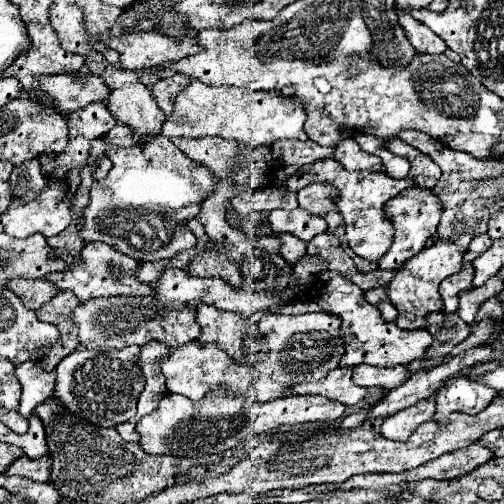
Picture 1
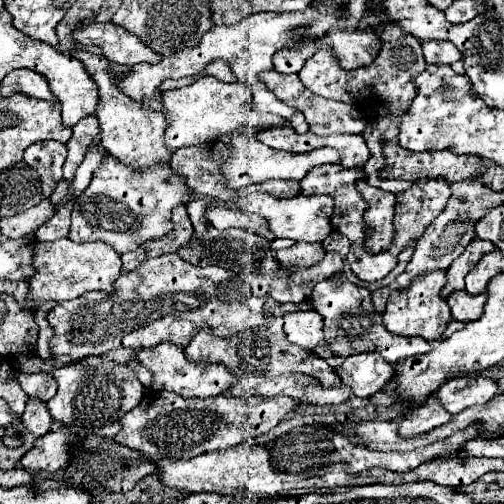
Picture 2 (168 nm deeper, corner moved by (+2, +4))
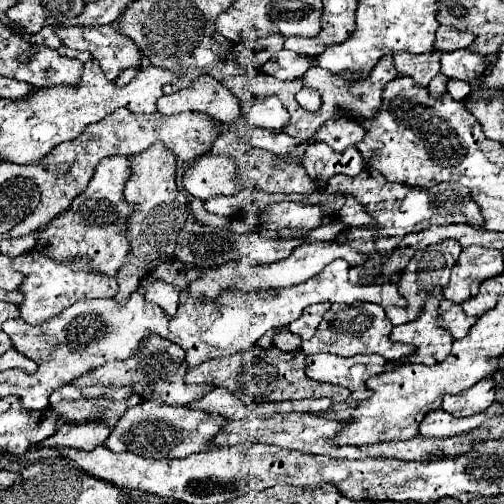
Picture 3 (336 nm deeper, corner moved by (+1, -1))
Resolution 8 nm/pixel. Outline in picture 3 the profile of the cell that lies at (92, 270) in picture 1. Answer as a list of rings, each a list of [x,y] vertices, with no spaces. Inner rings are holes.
[[[31,250],[27,254],[21,254],[13,260],[15,270],[25,274],[25,280],[21,284],[23,290],[23,304],[21,308],[21,318],[27,320],[27,324],[39,324],[45,322],[47,318],[53,318],[59,314],[63,308],[85,300],[85,298],[115,298],[117,294],[117,280],[115,276],[105,276],[99,274],[91,268],[91,258],[79,256],[79,258],[69,258],[65,262],[57,262],[49,258],[47,254],[41,254],[39,250]]]

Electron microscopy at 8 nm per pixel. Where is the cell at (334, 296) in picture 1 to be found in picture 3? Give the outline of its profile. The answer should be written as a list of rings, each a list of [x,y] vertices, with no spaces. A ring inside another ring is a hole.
[[[353,302],[353,304],[331,304],[331,308],[325,312],[323,322],[319,324],[315,336],[301,344],[301,350],[305,354],[319,354],[329,352],[337,356],[355,356],[355,354],[379,354],[387,362],[397,362],[405,356],[411,356],[415,352],[415,346],[411,344],[395,344],[389,340],[393,324],[387,320],[383,308],[379,304],[369,302]]]

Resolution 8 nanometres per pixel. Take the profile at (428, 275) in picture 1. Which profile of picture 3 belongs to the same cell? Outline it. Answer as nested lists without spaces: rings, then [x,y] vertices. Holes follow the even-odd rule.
[[[429,296],[423,304],[421,316],[407,324],[393,326],[391,340],[409,342],[417,348],[411,358],[403,358],[403,362],[419,362],[419,364],[435,364],[441,362],[453,344],[453,336],[449,330],[439,326],[439,298]]]

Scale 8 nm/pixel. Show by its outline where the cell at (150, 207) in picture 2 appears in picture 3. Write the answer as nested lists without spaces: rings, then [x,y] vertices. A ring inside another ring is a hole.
[[[111,156],[103,158],[95,174],[83,194],[79,194],[67,212],[51,220],[43,234],[39,234],[37,250],[43,254],[55,258],[55,260],[67,260],[71,256],[89,256],[91,266],[107,276],[115,276],[121,264],[127,260],[127,254],[131,250],[131,244],[127,240],[127,228],[129,228],[129,216],[133,214],[133,206],[125,202],[123,198],[123,180],[119,178],[119,171],[130,171],[126,156]]]

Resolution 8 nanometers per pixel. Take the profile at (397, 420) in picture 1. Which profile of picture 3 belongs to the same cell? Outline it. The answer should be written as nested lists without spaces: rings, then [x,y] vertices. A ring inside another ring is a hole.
[[[439,408],[439,410],[433,410],[425,416],[425,420],[419,426],[419,434],[425,438],[457,436],[457,434],[463,434],[467,430],[473,430],[475,426],[481,426],[481,422],[485,418],[487,418],[487,414],[475,414],[471,418],[455,418]]]

